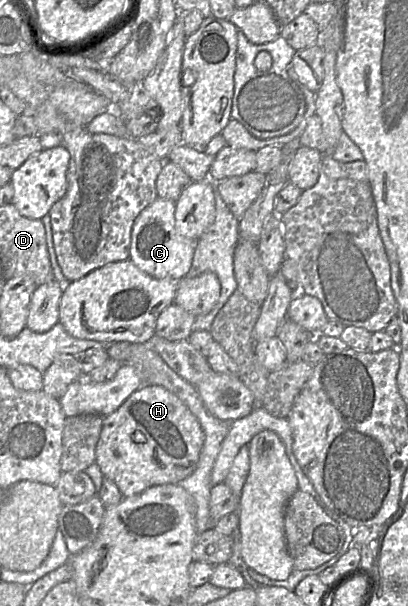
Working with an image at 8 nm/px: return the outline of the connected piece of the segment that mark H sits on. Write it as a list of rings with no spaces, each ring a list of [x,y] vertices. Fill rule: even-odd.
[[[144,384],[113,413],[103,417],[95,462],[124,497],[163,484],[176,484],[198,465],[204,432],[188,406],[161,386]]]

